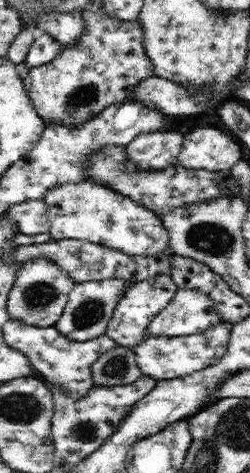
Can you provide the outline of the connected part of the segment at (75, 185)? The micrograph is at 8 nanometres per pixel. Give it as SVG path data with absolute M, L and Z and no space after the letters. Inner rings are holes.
M87 178L60 182L60 185L50 187L44 193L42 201L49 214L49 232L55 240L70 238L102 242L103 245L122 249L132 255L160 253L170 249L167 233L160 226L154 211L100 182L92 182Z

